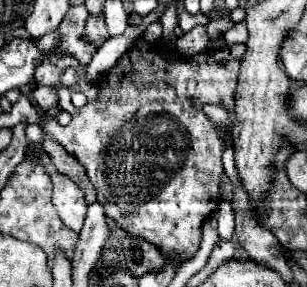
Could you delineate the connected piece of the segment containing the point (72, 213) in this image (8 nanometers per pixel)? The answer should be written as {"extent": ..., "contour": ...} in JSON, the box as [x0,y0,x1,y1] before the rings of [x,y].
{"extent":[33,149,87,231],"contour":[[[33,149],[35,159],[47,167],[47,173],[51,175],[53,181],[53,205],[61,217],[61,221],[73,229],[73,231],[81,231],[85,213],[87,213],[87,201],[85,201],[85,193],[65,175],[59,175],[49,159],[47,153],[43,153],[41,149]]]}

